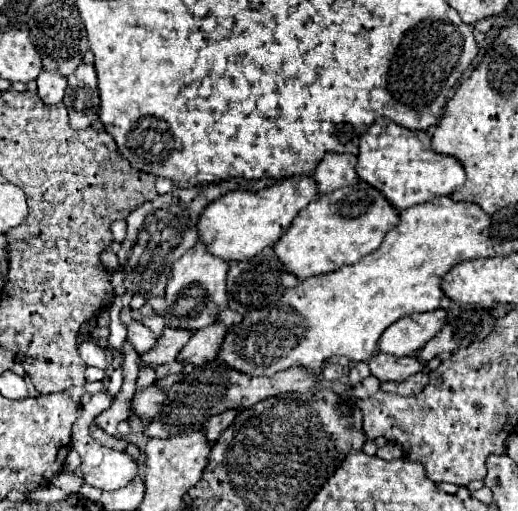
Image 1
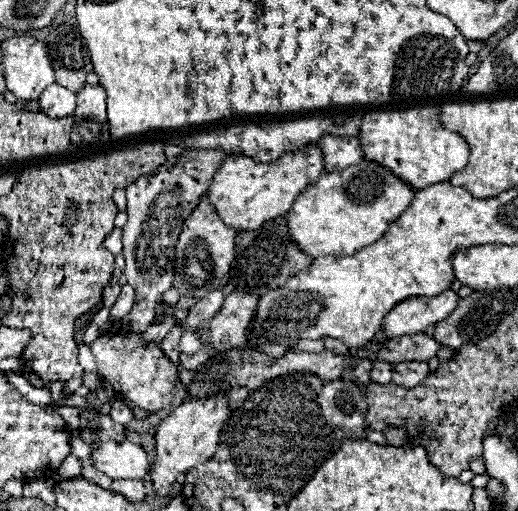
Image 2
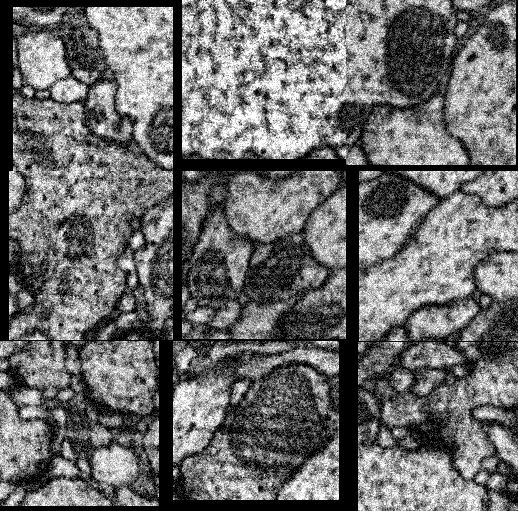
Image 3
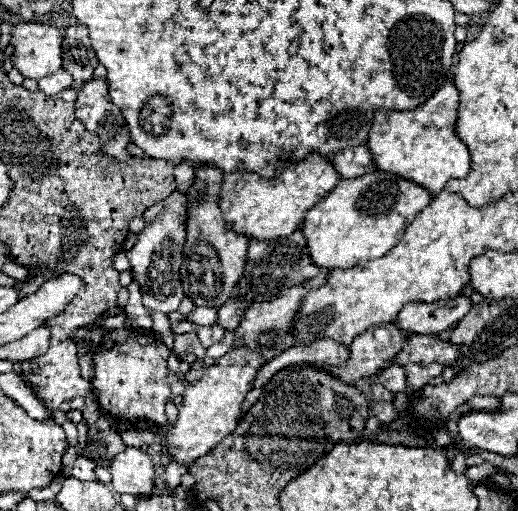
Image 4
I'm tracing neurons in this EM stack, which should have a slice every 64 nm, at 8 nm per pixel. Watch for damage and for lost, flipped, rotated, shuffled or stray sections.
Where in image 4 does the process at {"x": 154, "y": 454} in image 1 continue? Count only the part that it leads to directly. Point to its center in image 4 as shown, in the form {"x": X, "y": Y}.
{"x": 212, "y": 404}

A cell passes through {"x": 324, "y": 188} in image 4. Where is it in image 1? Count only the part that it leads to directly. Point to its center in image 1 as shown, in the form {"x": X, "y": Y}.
{"x": 240, "y": 224}

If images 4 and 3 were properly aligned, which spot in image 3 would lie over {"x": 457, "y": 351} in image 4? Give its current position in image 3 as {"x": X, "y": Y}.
{"x": 470, "y": 352}

